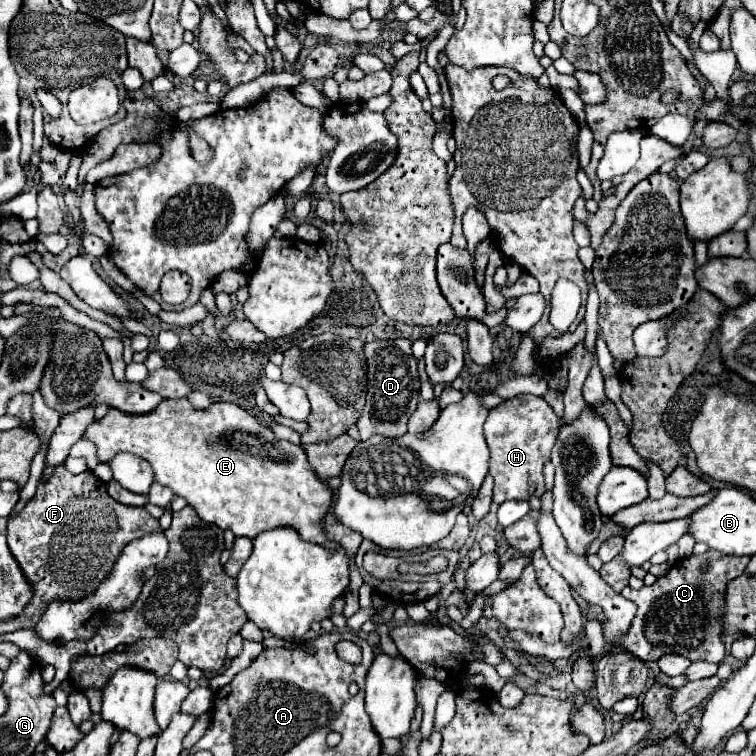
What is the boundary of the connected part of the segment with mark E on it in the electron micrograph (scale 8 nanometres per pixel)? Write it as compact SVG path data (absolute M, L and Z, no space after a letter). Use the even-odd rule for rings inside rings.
M163 399L155 411L145 415L109 409L105 417L93 419L83 433L83 439L97 447L97 459L101 463L111 461L117 453L133 453L143 457L153 467L157 483L187 499L205 523L215 523L221 529L233 529L235 537L243 535L253 539L265 529L291 525L305 541L327 545L331 549L337 547L337 543L329 541L321 529L321 519L331 507L333 491L313 473L303 447L277 439L267 425L259 423L249 411L235 403L211 403L209 409L195 409L187 399Z

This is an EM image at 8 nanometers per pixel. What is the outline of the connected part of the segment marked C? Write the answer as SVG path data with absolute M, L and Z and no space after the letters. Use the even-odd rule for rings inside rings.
M709 549L703 555L691 555L677 561L669 569L669 573L665 577L659 577L651 587L641 587L641 589L625 587L621 595L637 603L639 609L631 623L629 635L623 641L623 647L643 661L657 661L665 653L677 653L691 661L721 663L725 657L725 643L721 641L723 637L723 585L727 589L727 583L743 573L749 559L751 557L727 557L723 553L715 553Z

